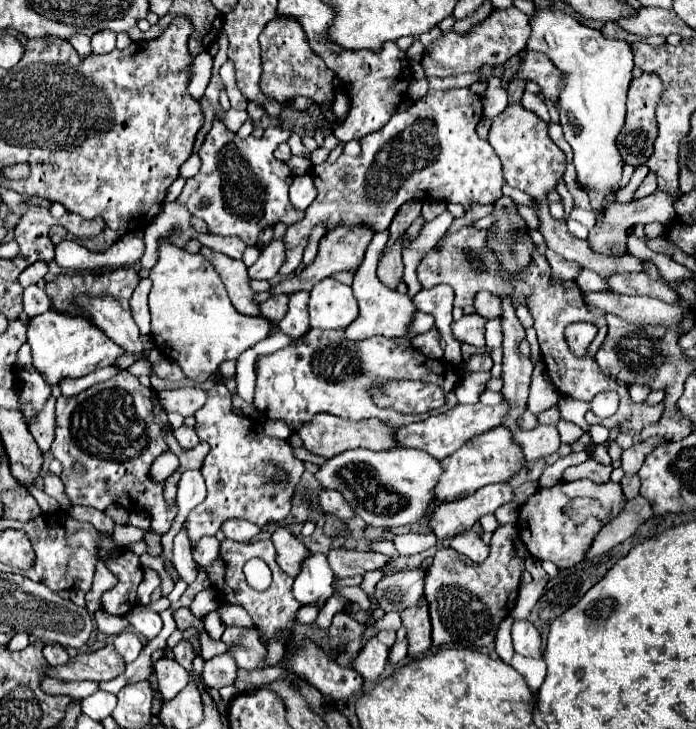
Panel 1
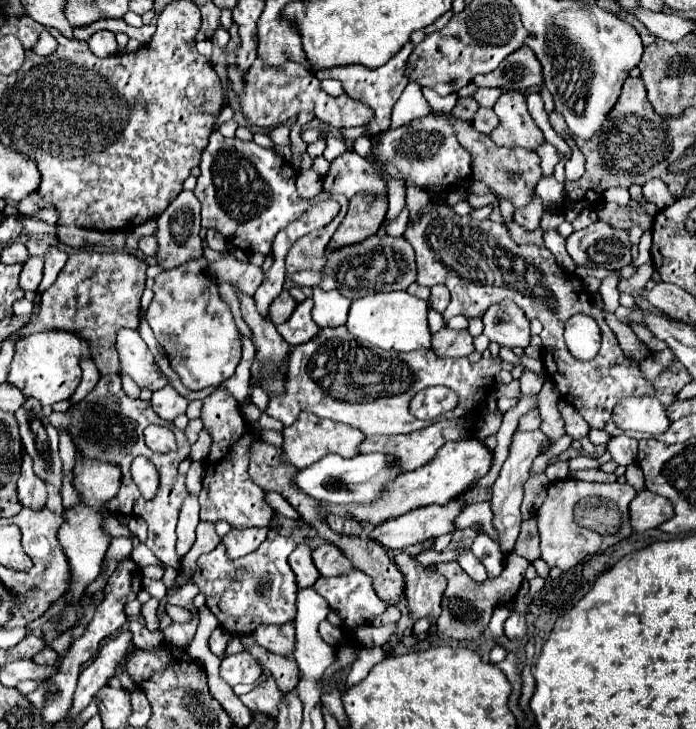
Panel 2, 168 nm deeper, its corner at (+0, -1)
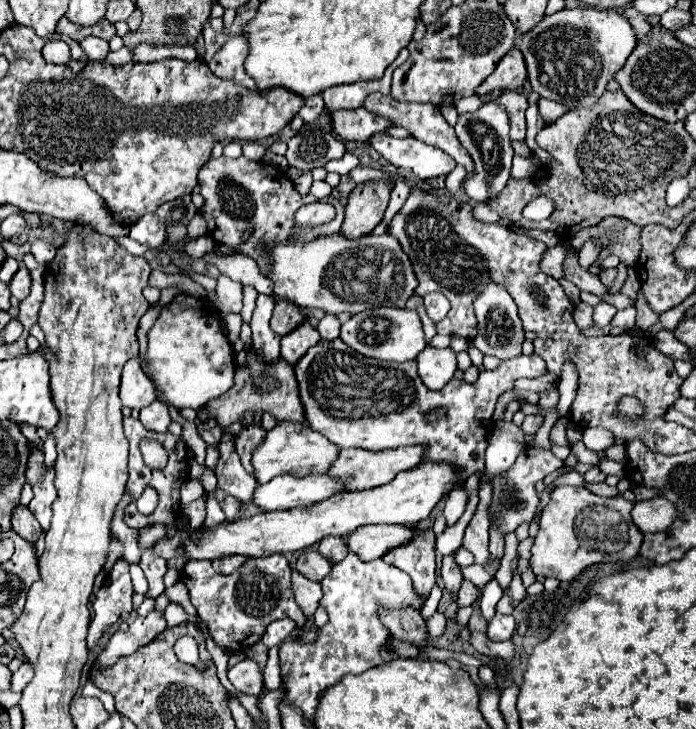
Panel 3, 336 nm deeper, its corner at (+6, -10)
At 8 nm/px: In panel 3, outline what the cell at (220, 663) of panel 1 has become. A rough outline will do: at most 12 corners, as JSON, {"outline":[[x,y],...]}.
{"outline":[[241,660],[229,670],[239,694],[259,696],[263,672],[255,660]]}

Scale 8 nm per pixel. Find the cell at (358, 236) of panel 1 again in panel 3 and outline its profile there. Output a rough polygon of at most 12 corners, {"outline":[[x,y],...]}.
{"outline":[[391,180],[357,184],[345,206],[341,234],[373,232],[385,214]]}

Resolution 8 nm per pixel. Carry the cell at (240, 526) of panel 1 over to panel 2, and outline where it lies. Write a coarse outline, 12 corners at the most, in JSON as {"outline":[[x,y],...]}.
{"outline":[[233,527],[221,541],[237,559],[267,539],[269,527]]}

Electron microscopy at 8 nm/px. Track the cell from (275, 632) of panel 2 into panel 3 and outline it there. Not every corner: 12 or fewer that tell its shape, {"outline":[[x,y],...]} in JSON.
{"outline":[[291,618],[275,620],[267,626],[261,642],[277,646],[293,632]]}

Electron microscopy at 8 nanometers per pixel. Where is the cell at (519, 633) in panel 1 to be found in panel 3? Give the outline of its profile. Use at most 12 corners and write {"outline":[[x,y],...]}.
{"outline":[[495,614],[487,624],[489,640],[509,640],[515,632],[513,616]]}

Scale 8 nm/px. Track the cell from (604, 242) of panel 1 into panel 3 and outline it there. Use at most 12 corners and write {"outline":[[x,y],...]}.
{"outline":[[563,246],[547,248],[541,258],[541,272],[563,278]]}

